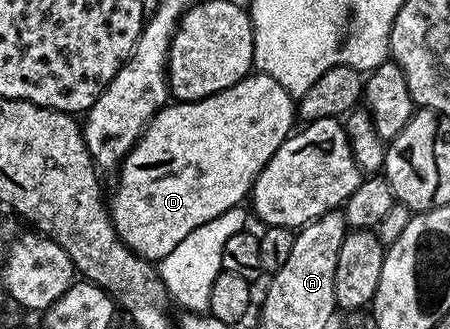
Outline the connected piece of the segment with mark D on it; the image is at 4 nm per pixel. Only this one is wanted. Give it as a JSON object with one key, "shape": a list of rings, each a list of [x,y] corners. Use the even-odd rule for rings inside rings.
{"shape":[[[254,71],[232,87],[199,101],[168,103],[143,129],[138,142],[120,162],[118,186],[108,197],[110,222],[132,252],[158,263],[182,239],[208,220],[224,215],[251,196],[260,171],[276,155],[296,125],[296,101],[268,75]]]}

